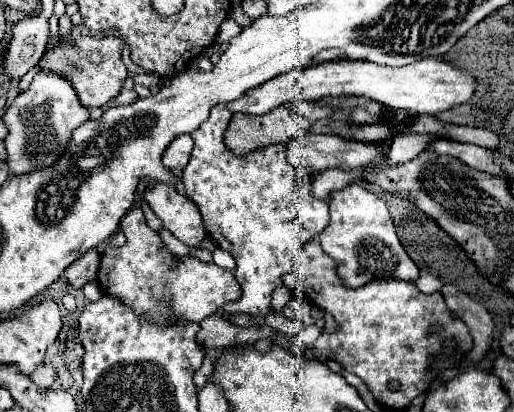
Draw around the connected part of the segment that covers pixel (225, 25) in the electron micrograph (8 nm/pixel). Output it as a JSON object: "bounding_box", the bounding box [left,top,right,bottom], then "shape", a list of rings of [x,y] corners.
{"bounding_box":[216,16,240,42],"shape":[[[228,16],[224,22],[222,22],[222,26],[220,26],[220,30],[218,30],[218,36],[216,36],[216,42],[230,42],[230,38],[234,38],[236,34],[240,34],[240,26],[234,22],[234,18],[232,16]]]}

